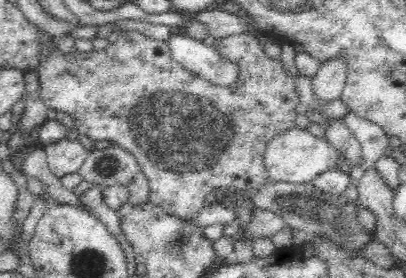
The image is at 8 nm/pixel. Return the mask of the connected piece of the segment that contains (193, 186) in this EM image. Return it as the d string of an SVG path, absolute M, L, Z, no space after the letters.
M124 31L122 32L122 35L112 44L108 44L103 50L90 50L89 52L79 52L76 50L76 48L72 48L72 51L65 52L64 50L58 49L57 45L52 42L53 38L48 37L46 39L46 45L43 45L42 41L42 49L40 49L40 62L37 66L37 73L39 75L39 97L43 100L44 105L46 105L46 108L50 110L50 112L63 112L68 115L70 115L72 118L74 118L75 122L75 129L78 133L86 135L86 137L92 139L92 141L100 142L100 141L111 141L115 142L114 146L120 147L121 149L124 149L126 152L130 152L138 162L139 165L139 171L141 171L145 176L146 179L148 179L148 183L150 186L150 193L149 193L149 203L152 203L153 205L156 205L158 207L162 207L162 210L168 214L172 214L172 216L178 216L180 220L190 220L195 219L197 217L197 214L203 209L205 205L205 198L209 193L213 193L215 191L221 191L226 197L229 197L230 193L232 191L244 191L244 189L254 189L254 187L261 187L262 183L266 183L268 181L268 170L266 170L266 166L264 166L264 153L266 152L267 146L270 144L270 141L274 140L274 137L277 137L278 135L281 135L282 133L285 133L286 131L289 131L291 128L296 128L296 118L298 116L298 113L296 113L296 107L299 104L299 95L296 93L295 89L295 79L293 77L290 77L290 75L286 75L286 71L284 71L284 67L282 67L281 61L276 59L271 59L266 55L266 52L263 50L263 46L261 43L255 38L254 35L246 33L239 33L236 35L229 35L228 37L222 37L220 39L215 39L214 46L216 50L222 54L224 59L228 59L236 64L238 64L238 70L240 71L240 75L238 75L238 81L234 83L234 85L230 87L220 87L218 85L215 85L214 83L211 83L210 81L207 81L206 79L203 79L202 77L199 77L198 75L195 75L194 73L191 73L190 71L187 71L182 65L179 65L174 59L172 58L172 54L169 50L169 45L167 41L164 40L157 40L151 37L148 37L147 35L144 35L140 31Z

